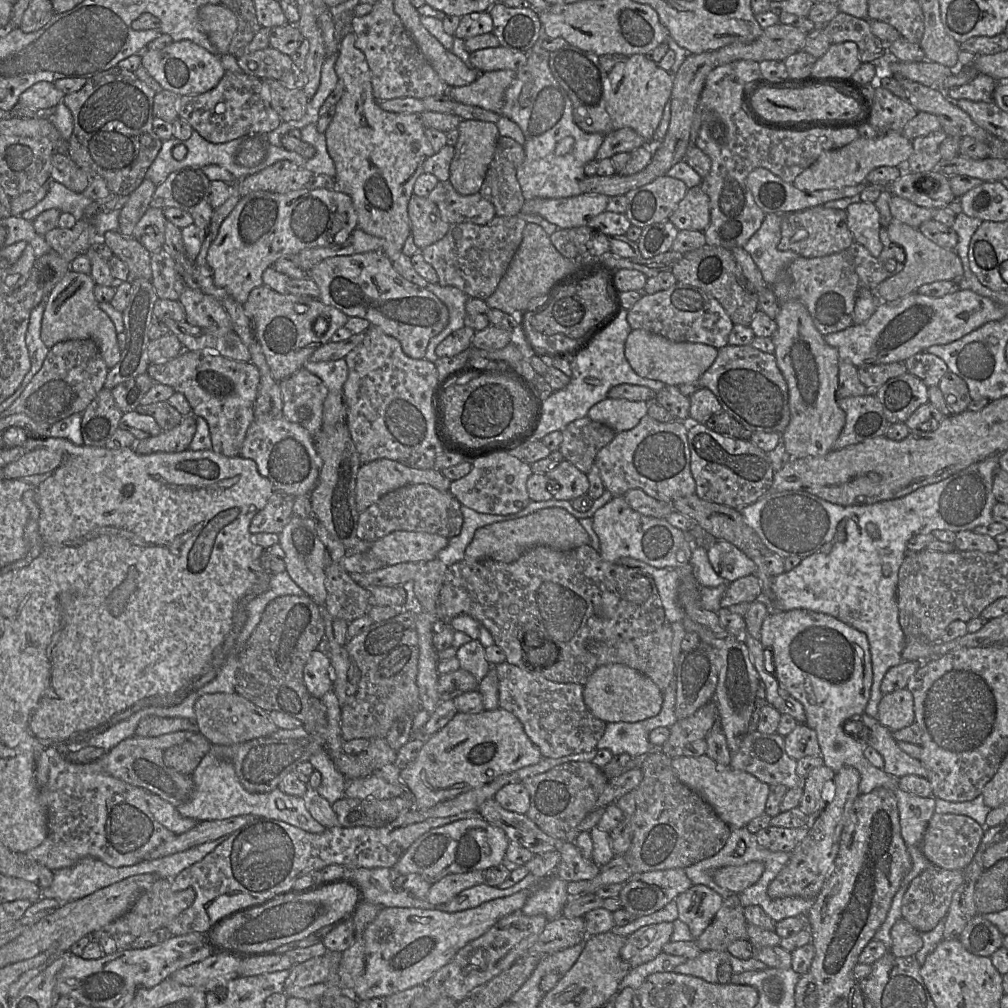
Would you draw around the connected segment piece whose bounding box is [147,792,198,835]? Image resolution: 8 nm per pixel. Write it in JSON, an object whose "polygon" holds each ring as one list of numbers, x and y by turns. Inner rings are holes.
{"polygon":[[147,792,147,803,154,818,175,835,183,834,198,824,197,820,183,817,175,806,156,794]]}

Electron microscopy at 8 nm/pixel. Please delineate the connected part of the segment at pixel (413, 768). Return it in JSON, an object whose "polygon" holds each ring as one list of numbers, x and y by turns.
{"polygon":[[498,707,495,710,483,710,479,713,457,712,443,728,427,738,416,758,400,770,399,776,414,795,416,808,427,809,481,787,499,775,534,765,541,759,539,747,529,739,520,720,513,713]]}

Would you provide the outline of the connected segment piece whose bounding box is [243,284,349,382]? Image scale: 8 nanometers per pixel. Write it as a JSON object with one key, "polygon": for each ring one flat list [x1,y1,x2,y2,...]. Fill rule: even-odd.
{"polygon":[[264,284,250,292,243,306,258,334,272,376,278,382,304,367,314,351,330,342,333,334,343,327,349,318,320,299,291,293,280,294],[318,318,327,321,327,327,322,333,316,333,313,328]]}

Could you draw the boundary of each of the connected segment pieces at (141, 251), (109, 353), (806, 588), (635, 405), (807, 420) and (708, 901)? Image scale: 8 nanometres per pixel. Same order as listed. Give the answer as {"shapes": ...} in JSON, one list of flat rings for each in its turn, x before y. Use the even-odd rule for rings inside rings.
{"shapes":[[[118,230,108,231,101,238,112,253,127,265,130,282,137,278,152,279,151,253,135,238,124,236]],[[69,270,45,300,41,339,49,349,61,341,92,339,98,346,108,369,111,369,119,362,121,350,118,346,114,323,99,307,99,303,94,296,95,285,90,274]],[[997,455,989,456,979,462,976,462,967,468,959,471,952,476,941,480,937,483,929,484,916,489,915,491,901,497,892,500,884,500,874,504,868,505,853,505,842,506,827,502,816,495,810,494,803,490,788,490,781,492,767,492,762,498,753,504,750,504,740,510,744,522,751,527,757,535,760,537,768,552,776,554,782,558,787,557,799,557,801,559,798,566,790,571,784,571,783,573,773,578,773,592,775,594,774,607,768,607,770,611,788,611,792,609,805,609,814,612,825,613,831,615,843,623,857,629,867,636,869,642,869,648,871,653,873,682,870,691,870,698,865,708,865,713,869,716,876,718,878,714,878,705,884,696,881,692,880,686,886,672,893,666,897,666,903,662,901,657,902,651,905,647,905,635,899,624,898,606,897,606,897,585,898,585,898,571,907,555,907,543,916,535,919,534,931,534,934,530,949,530,954,533,973,530,977,526,989,525,994,520,992,517,992,509,997,500,992,492,993,478,996,471,1000,468],[872,523,879,529,880,537,876,540,872,539,866,529,866,526]],[[607,397,593,405,587,416,618,433,637,426,647,412,648,403,646,401,629,401]],[[795,300,782,303,774,320,777,323,777,329,771,339,774,343,777,365,787,383,790,408,790,422,781,434,781,441,791,459,825,455,834,450,834,443,846,420,844,411,838,406,836,396,839,372,838,352,825,342,802,303]],[[693,885,675,898,678,919,684,922,696,940,711,924,724,898,704,885]]]}

